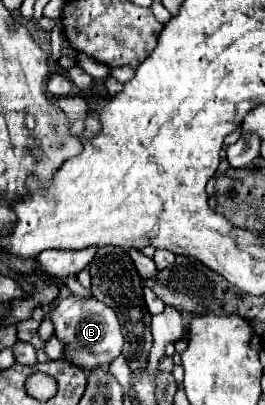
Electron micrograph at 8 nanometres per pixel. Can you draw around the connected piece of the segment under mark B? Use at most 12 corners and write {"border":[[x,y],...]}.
{"border":[[70,294],[50,320],[64,360],[86,372],[122,352],[116,314]]}

